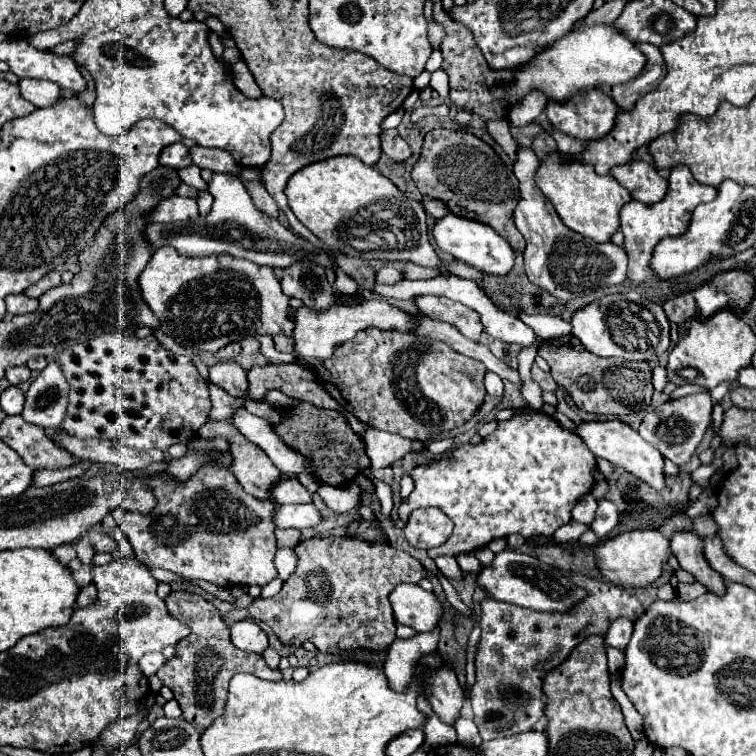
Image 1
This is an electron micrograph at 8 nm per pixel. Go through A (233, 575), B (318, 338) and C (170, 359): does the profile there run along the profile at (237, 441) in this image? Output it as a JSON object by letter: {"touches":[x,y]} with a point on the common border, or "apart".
{"A":{"touches":[243,487]},"B":"apart","C":{"touches":[201,426]}}

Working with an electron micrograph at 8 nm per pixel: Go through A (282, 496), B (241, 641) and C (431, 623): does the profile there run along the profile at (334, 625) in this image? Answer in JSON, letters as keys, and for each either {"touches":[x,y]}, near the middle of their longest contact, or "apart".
{"A":"apart","B":{"touches":[252,619]},"C":{"touches":[390,602]}}

